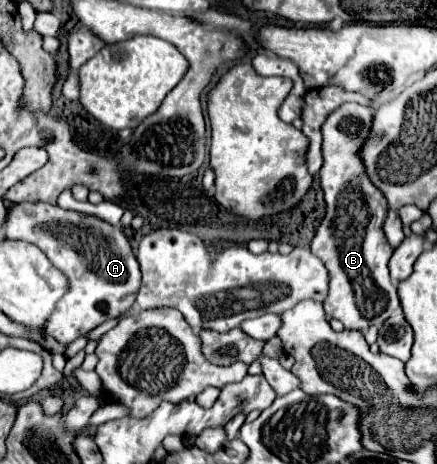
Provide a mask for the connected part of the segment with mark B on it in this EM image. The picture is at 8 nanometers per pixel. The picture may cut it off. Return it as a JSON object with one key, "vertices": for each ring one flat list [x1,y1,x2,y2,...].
{"vertices":[[346,102,322,124,324,164,320,184,326,198,326,218,310,244,310,250,324,262,330,276,328,298,324,300,326,316,356,330,380,326,400,306,386,266,394,252,382,230,388,202,368,178,360,158,360,150,372,128,372,118,374,112,370,106]]}

